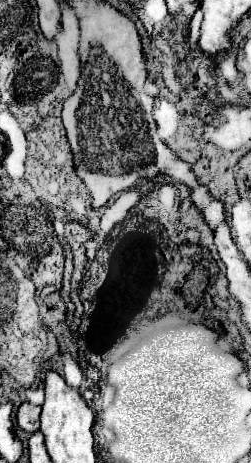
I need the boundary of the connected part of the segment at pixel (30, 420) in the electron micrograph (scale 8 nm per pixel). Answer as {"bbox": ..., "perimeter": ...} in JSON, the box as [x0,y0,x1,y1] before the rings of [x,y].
{"bbox":[17,402,41,432],"perimeter":[[[23,402],[17,410],[17,424],[25,432],[37,432],[41,426],[39,416],[41,416],[41,406],[33,406],[29,402]]]}

